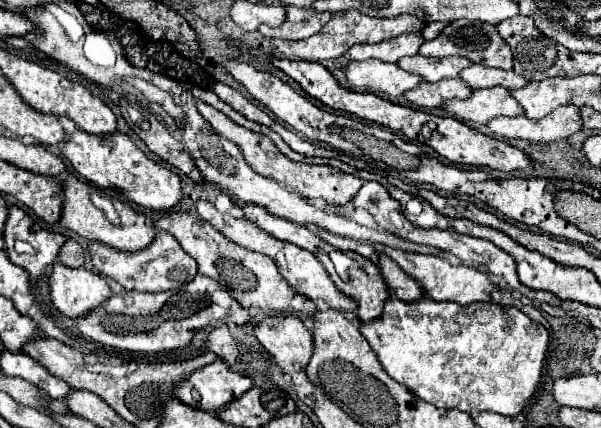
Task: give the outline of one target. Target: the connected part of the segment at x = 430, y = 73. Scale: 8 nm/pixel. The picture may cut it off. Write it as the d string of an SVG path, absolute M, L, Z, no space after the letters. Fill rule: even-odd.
M415 55L415 57L405 57L399 59L397 65L407 71L407 73L415 73L419 75L423 81L441 81L445 77L457 77L457 73L465 67L471 65L469 59L465 57L443 57L443 59L435 59L435 57L423 57L423 55Z

